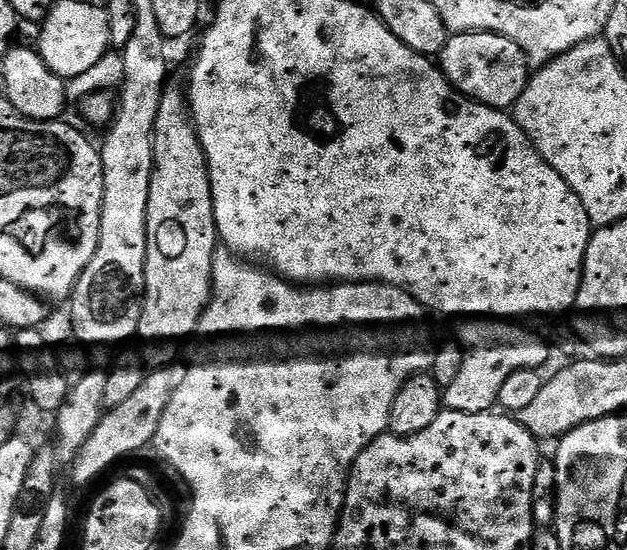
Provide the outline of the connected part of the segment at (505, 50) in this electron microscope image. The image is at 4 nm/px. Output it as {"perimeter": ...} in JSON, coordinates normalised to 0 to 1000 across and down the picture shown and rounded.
{"perimeter":[[[780,58],[719,60],[702,100],[702,125],[726,164],[793,200],[812,202],[836,167],[842,147],[839,120],[842,107],[829,85],[804,65]]]}

